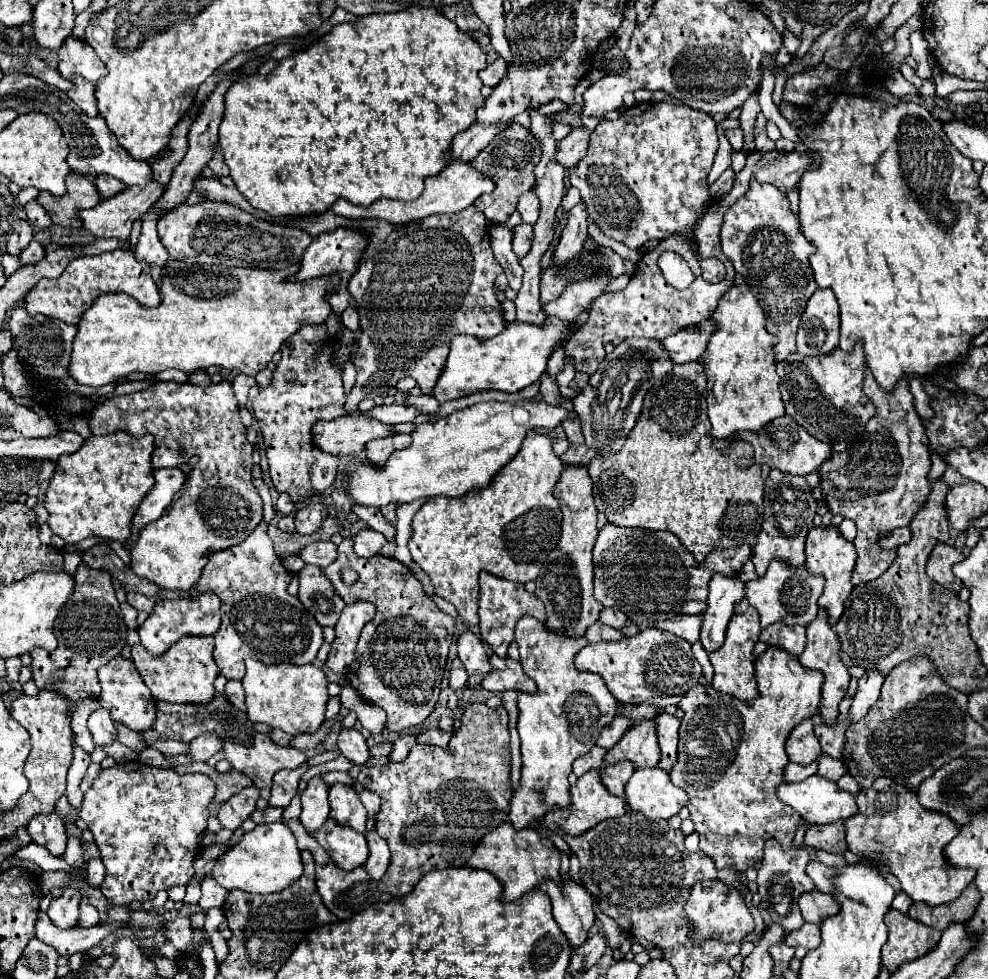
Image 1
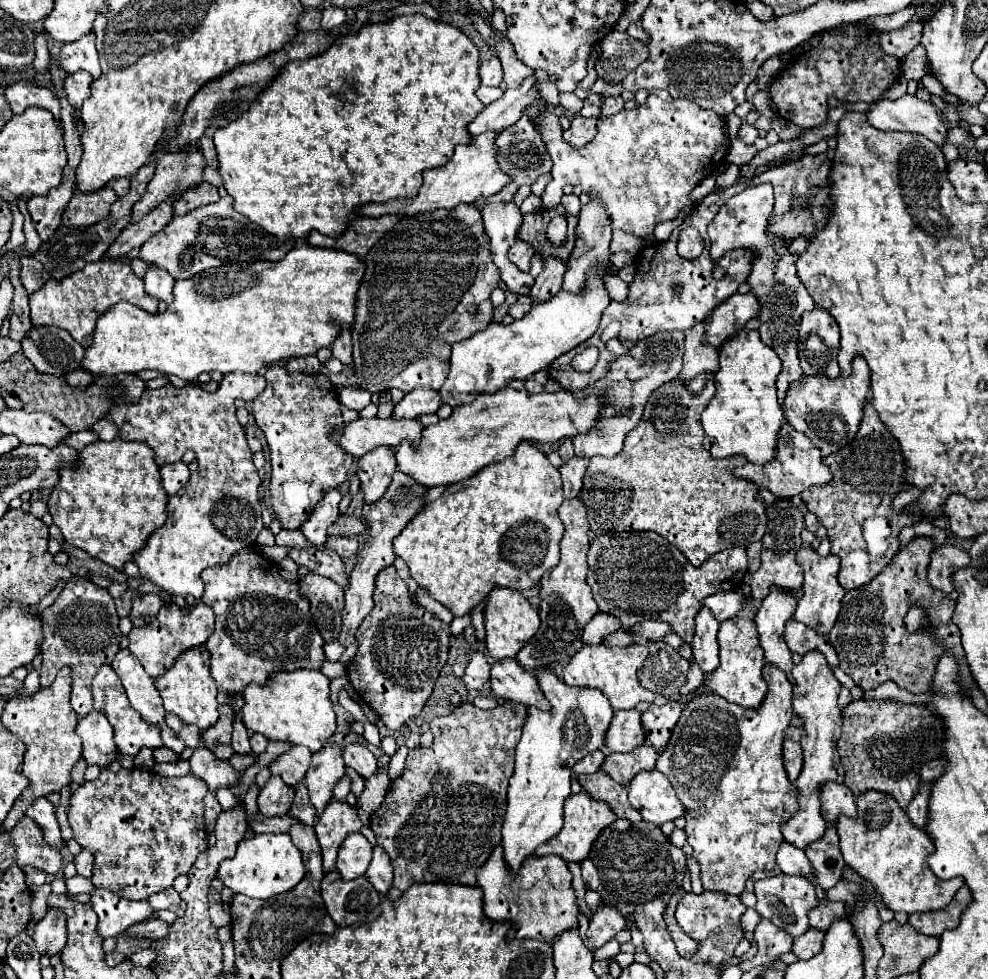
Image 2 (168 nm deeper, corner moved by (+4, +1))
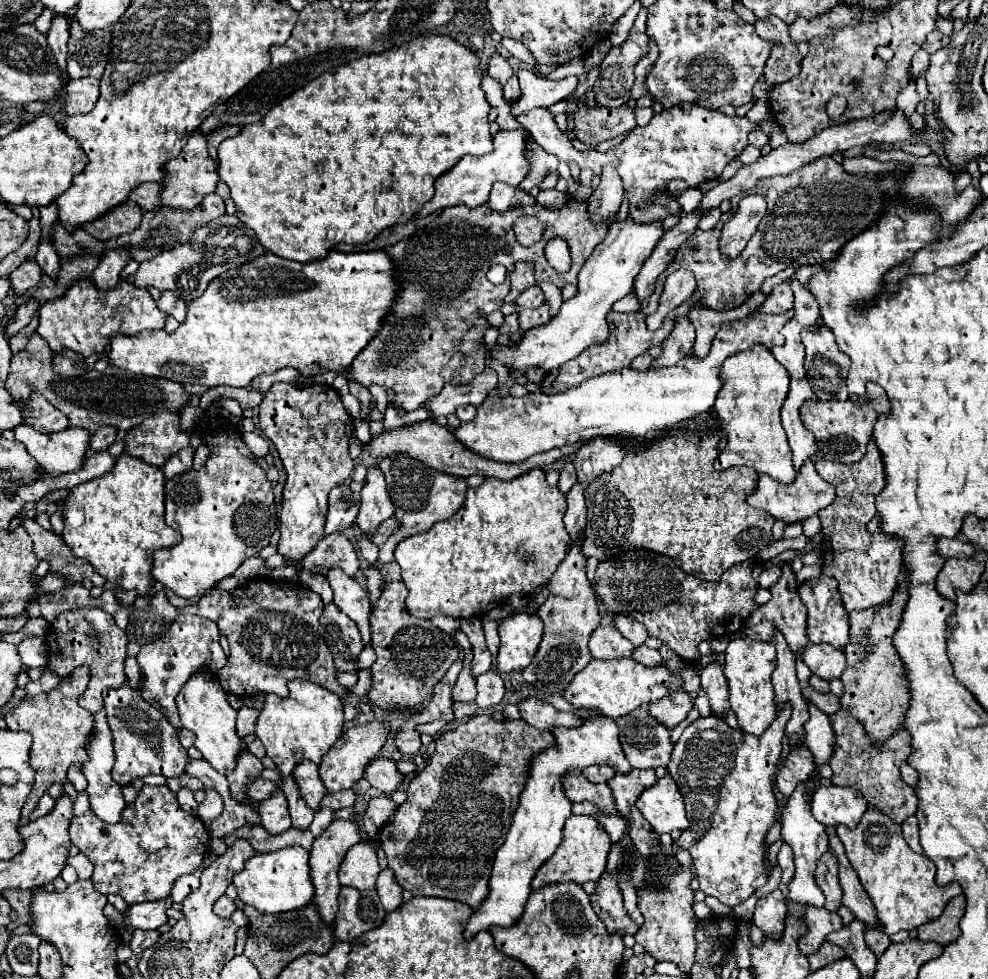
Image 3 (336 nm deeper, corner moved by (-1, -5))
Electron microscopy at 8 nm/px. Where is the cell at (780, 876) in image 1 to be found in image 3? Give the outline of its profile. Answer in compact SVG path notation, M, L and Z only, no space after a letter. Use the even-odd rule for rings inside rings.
M808 908L804 920L808 924L808 934L802 936L800 940L800 952L806 956L810 956L812 952L818 952L826 936L844 926L842 918L834 912L828 912L826 908Z

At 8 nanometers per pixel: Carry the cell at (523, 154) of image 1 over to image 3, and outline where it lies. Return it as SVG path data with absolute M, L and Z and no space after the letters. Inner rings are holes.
M532 138L528 140L528 146L530 146L528 156L530 156L530 162L532 162L532 170L524 178L520 188L534 188L534 186L538 186L552 170L558 168L558 158L548 154L544 148L540 148Z

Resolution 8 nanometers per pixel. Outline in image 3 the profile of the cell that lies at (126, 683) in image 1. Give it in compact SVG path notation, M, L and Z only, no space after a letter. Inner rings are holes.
M124 684L122 688L106 690L104 708L108 712L108 726L114 738L114 754L116 754L112 778L116 784L120 784L120 788L148 774L162 774L166 778L174 778L186 772L188 754L178 740L176 728L172 728L172 724L164 718L160 710L152 708L142 700L140 690L130 688L128 684Z

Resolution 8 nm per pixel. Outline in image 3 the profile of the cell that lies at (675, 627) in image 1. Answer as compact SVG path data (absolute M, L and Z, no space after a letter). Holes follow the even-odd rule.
M614 616L614 628L616 628L620 634L624 634L634 646L642 646L642 644L646 642L646 638L648 638L646 628L644 628L640 622L630 620L630 618L626 618L626 616Z

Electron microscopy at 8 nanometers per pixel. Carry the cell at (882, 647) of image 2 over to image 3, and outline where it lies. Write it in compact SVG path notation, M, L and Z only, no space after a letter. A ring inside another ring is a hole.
M902 582L900 584L900 590L894 592L892 600L882 604L882 606L876 606L876 608L868 608L868 610L860 610L860 612L850 612L850 644L844 646L844 654L846 654L846 670L842 672L840 680L842 680L842 696L840 696L840 706L844 710L848 710L866 730L868 738L872 744L878 744L878 742L884 742L888 740L888 736L892 736L894 732L900 730L902 726L902 720L904 720L904 712L908 708L908 688L906 688L906 680L904 680L904 666L900 664L898 656L896 656L896 650L892 646L892 636L900 624L900 618L902 618L902 610L904 610L904 604L908 600L908 594L906 594L906 584Z

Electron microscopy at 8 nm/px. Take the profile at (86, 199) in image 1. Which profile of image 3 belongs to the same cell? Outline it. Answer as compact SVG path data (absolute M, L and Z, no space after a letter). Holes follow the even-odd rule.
M130 200L126 204L120 204L120 208L114 208L112 212L104 214L100 220L84 224L84 230L96 240L106 242L110 238L134 232L140 226L140 220L142 220L142 208Z

